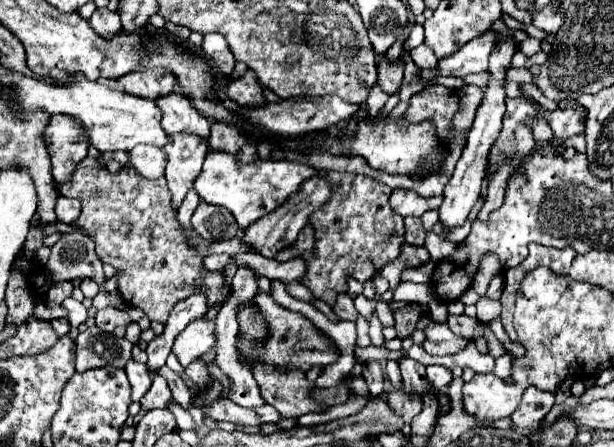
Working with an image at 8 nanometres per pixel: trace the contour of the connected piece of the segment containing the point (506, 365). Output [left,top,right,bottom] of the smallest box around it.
[494,353,512,379]

